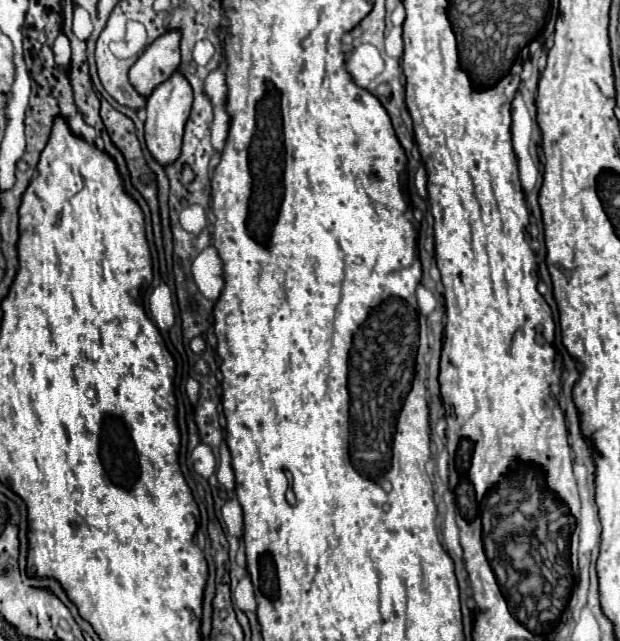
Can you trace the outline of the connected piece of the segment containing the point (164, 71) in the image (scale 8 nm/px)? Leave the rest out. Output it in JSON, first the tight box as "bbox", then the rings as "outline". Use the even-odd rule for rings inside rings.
{"bbox":[129,34,179,98],"outline":[[[163,34],[147,46],[139,60],[129,70],[131,86],[143,96],[149,98],[153,90],[175,74],[179,68],[179,42],[177,34]]]}

